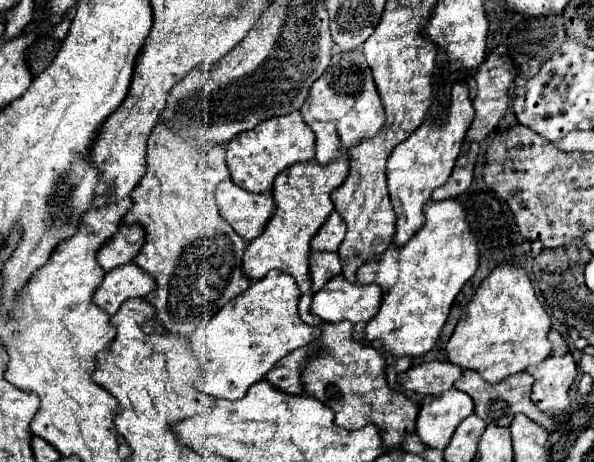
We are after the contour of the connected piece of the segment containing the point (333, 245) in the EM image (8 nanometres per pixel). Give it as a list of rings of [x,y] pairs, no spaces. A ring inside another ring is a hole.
[[[332,211],[328,221],[314,235],[310,247],[312,251],[338,251],[338,245],[344,241],[344,235],[346,235],[346,223],[336,211]]]

